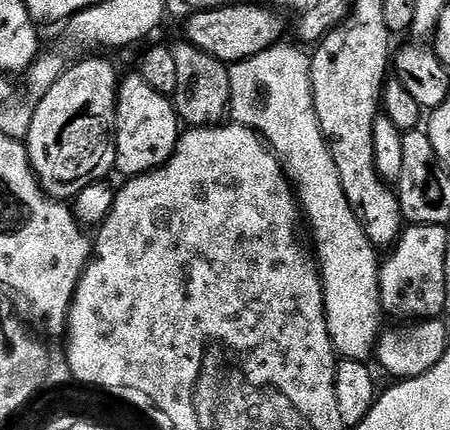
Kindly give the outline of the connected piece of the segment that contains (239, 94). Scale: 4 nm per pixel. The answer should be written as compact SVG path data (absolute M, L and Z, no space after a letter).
M280 42L269 50L263 50L248 60L240 60L230 65L231 74L231 107L229 116L236 124L254 128L263 137L268 148L274 152L279 163L283 165L288 180L291 181L297 199L301 205L302 215L306 223L315 231L313 244L317 249L319 267L323 273L323 297L327 311L327 329L331 341L335 343L336 353L340 357L348 356L353 362L363 362L367 355L372 355L377 341L381 336L379 323L385 319L383 303L379 297L379 270L381 256L374 244L365 234L359 213L349 202L345 194L345 186L341 174L337 170L337 162L331 153L317 118L317 110L313 98L313 78L311 77L311 56L303 53L298 43Z

